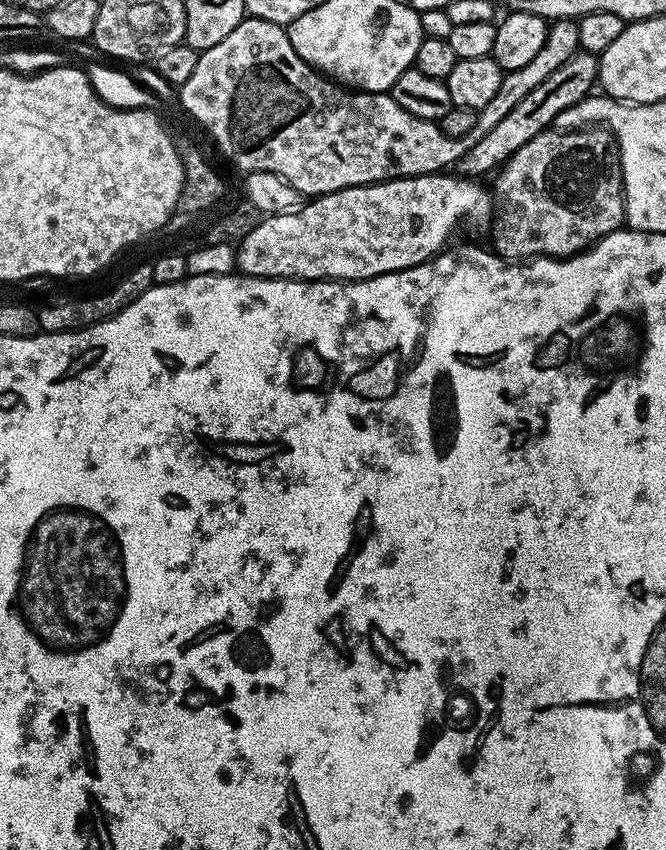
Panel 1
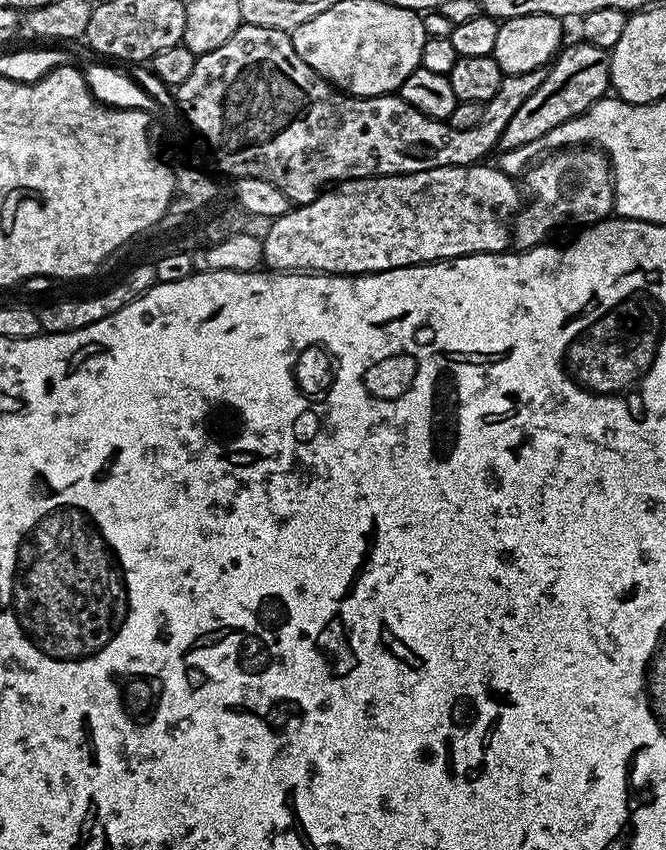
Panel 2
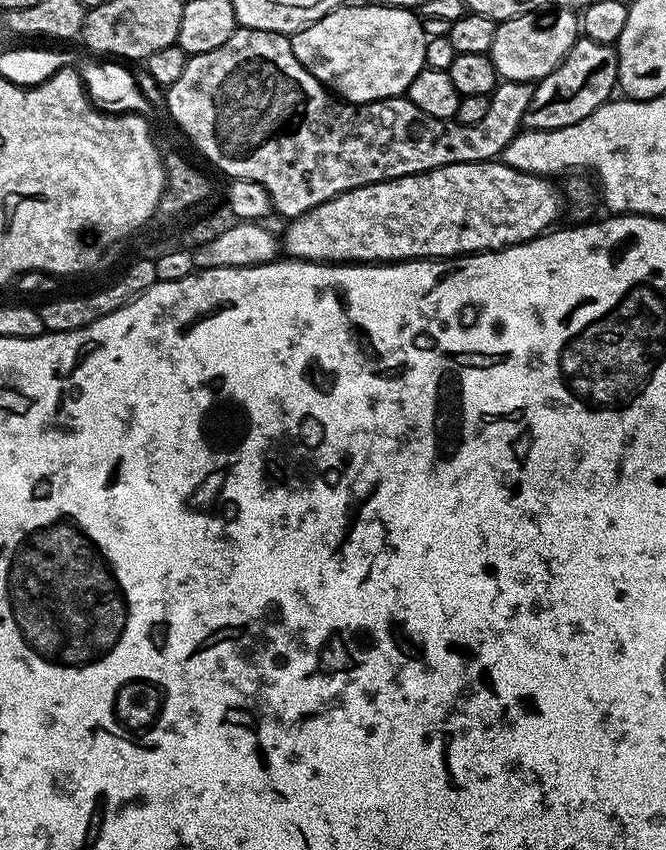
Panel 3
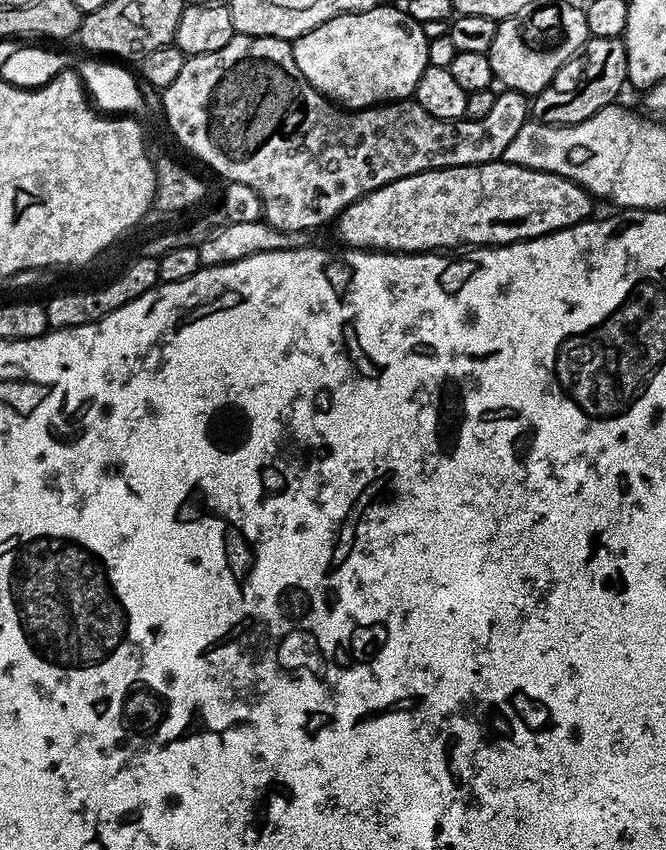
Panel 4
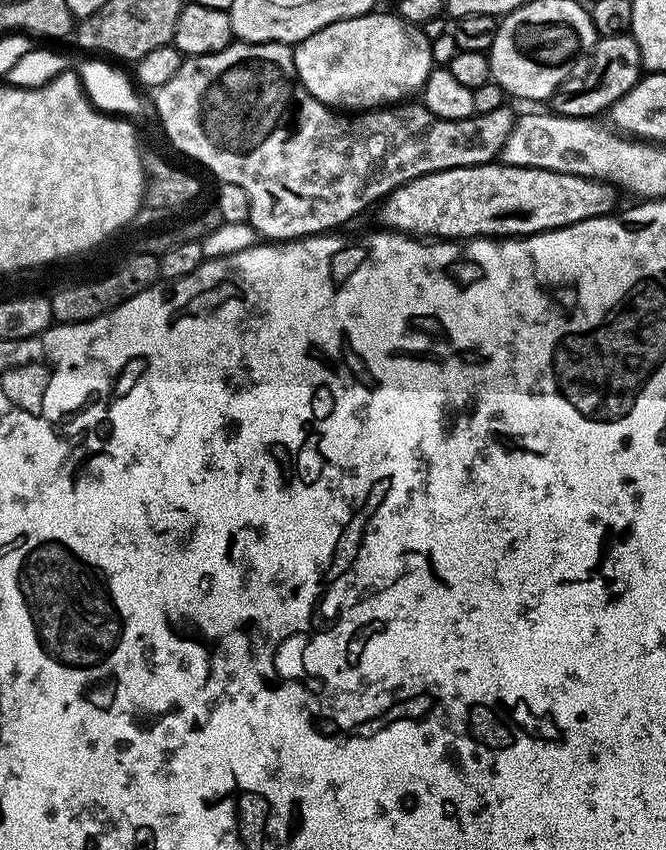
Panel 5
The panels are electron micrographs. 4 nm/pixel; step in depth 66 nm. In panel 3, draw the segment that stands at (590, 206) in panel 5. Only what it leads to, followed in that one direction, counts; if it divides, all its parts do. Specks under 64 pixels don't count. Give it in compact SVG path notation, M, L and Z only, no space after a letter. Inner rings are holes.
M466 162L465 164L451 164L435 168L429 172L419 172L413 176L403 176L397 180L383 180L377 184L367 184L349 192L340 192L334 198L322 202L314 210L306 214L289 219L288 229L282 232L282 248L293 260L315 260L321 264L342 264L345 262L359 262L370 264L373 262L399 262L402 260L419 260L421 258L455 258L461 254L475 254L477 252L494 252L514 244L525 244L527 240L534 240L537 236L549 231L557 223L556 215L560 212L562 192L559 187L552 185L551 179L535 176L529 172L519 172L503 162Z

